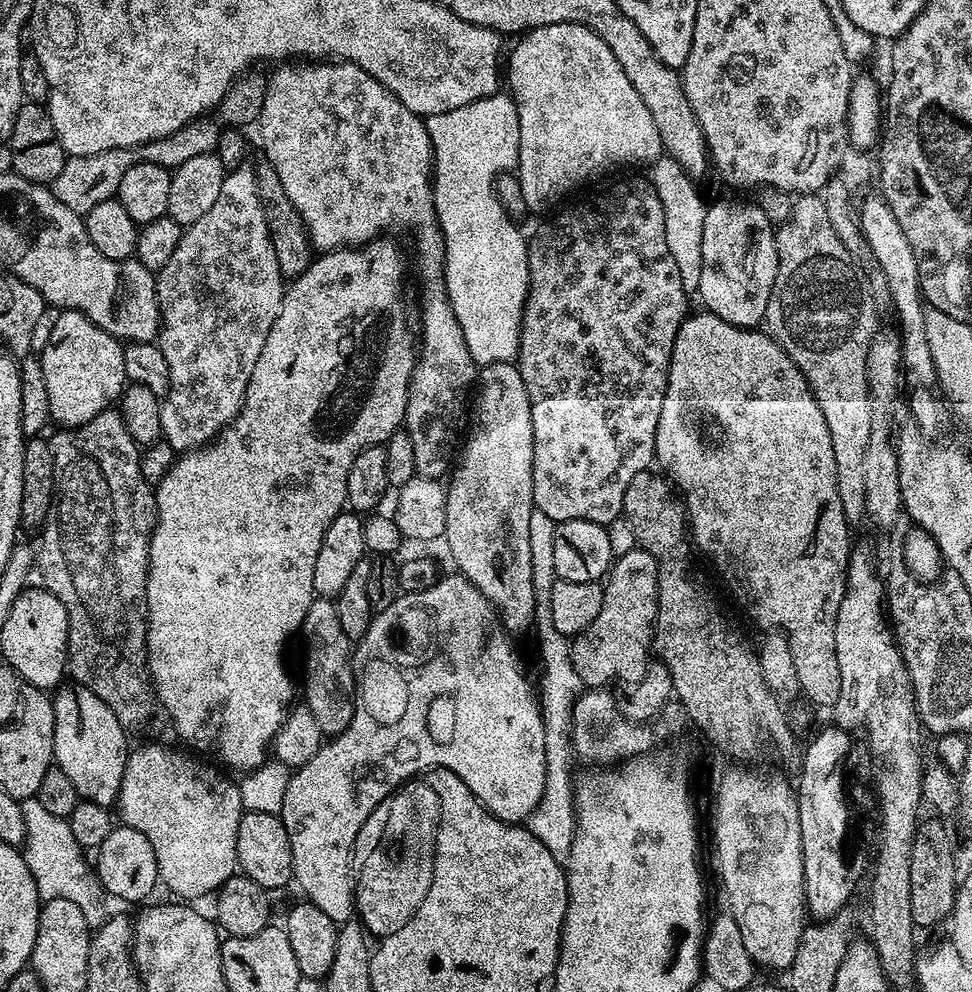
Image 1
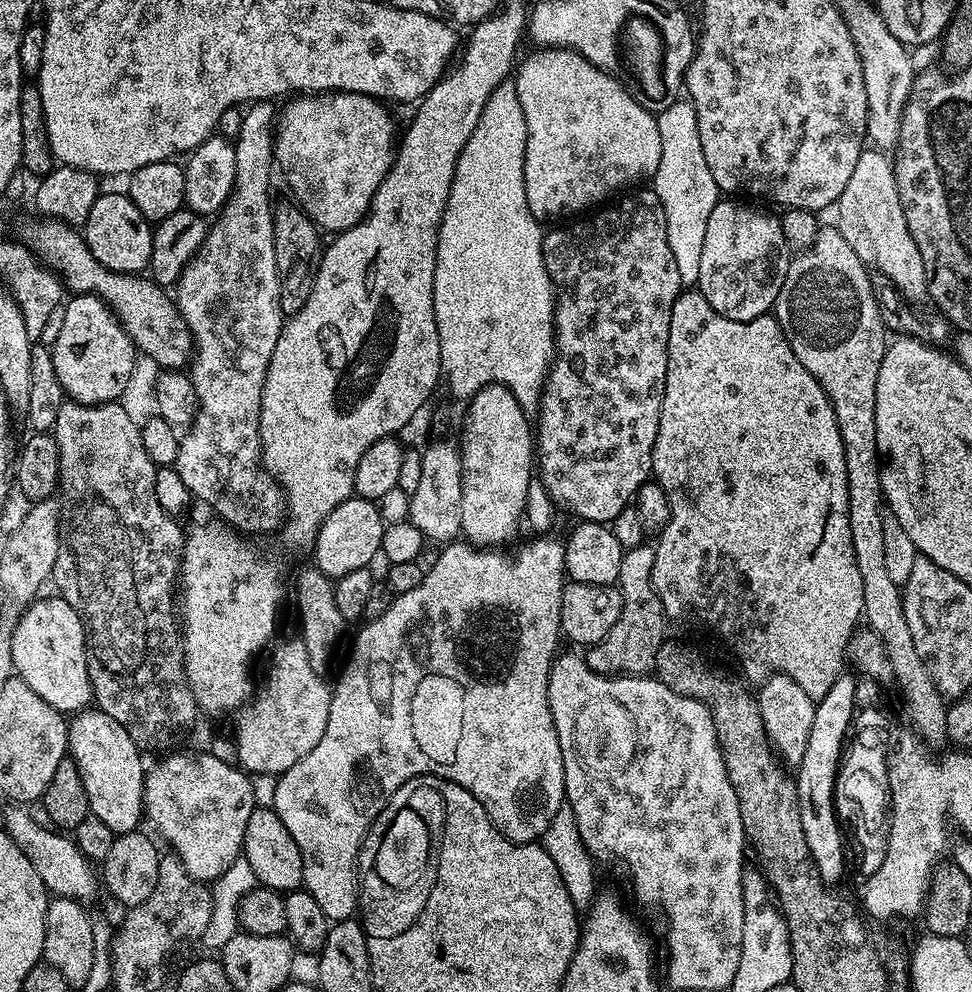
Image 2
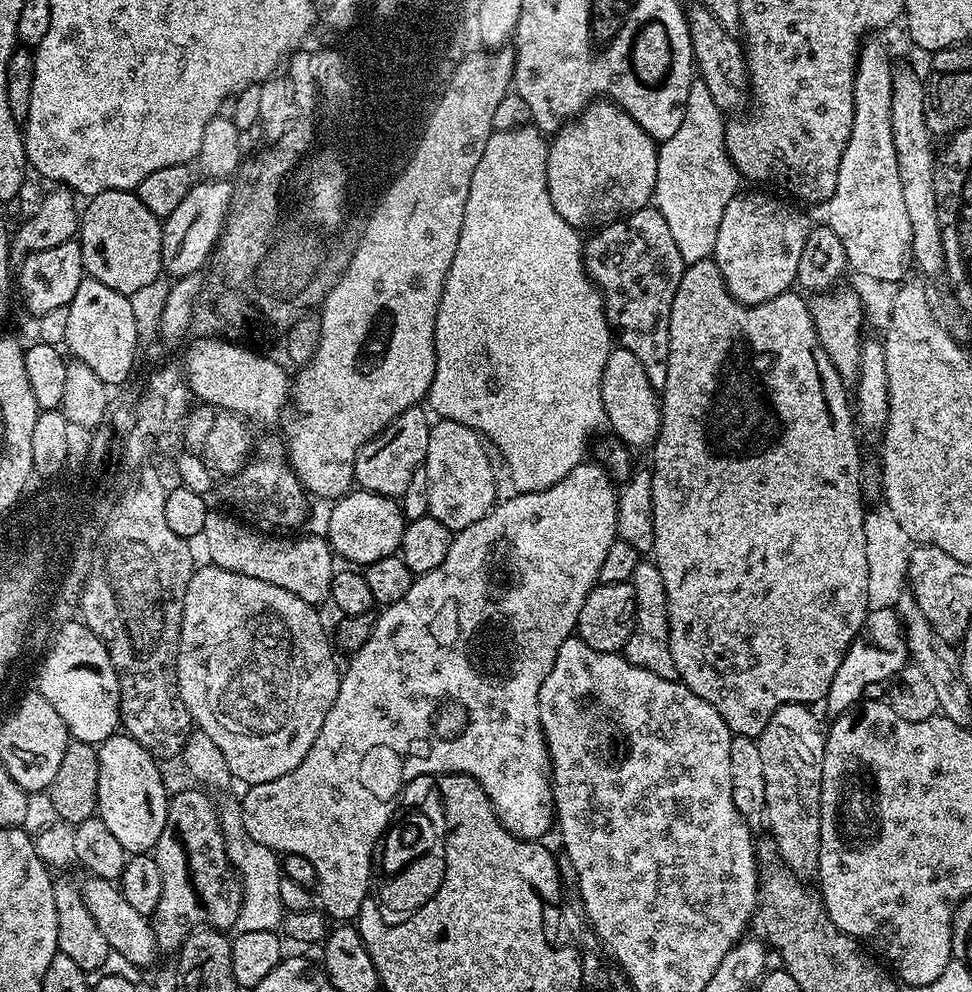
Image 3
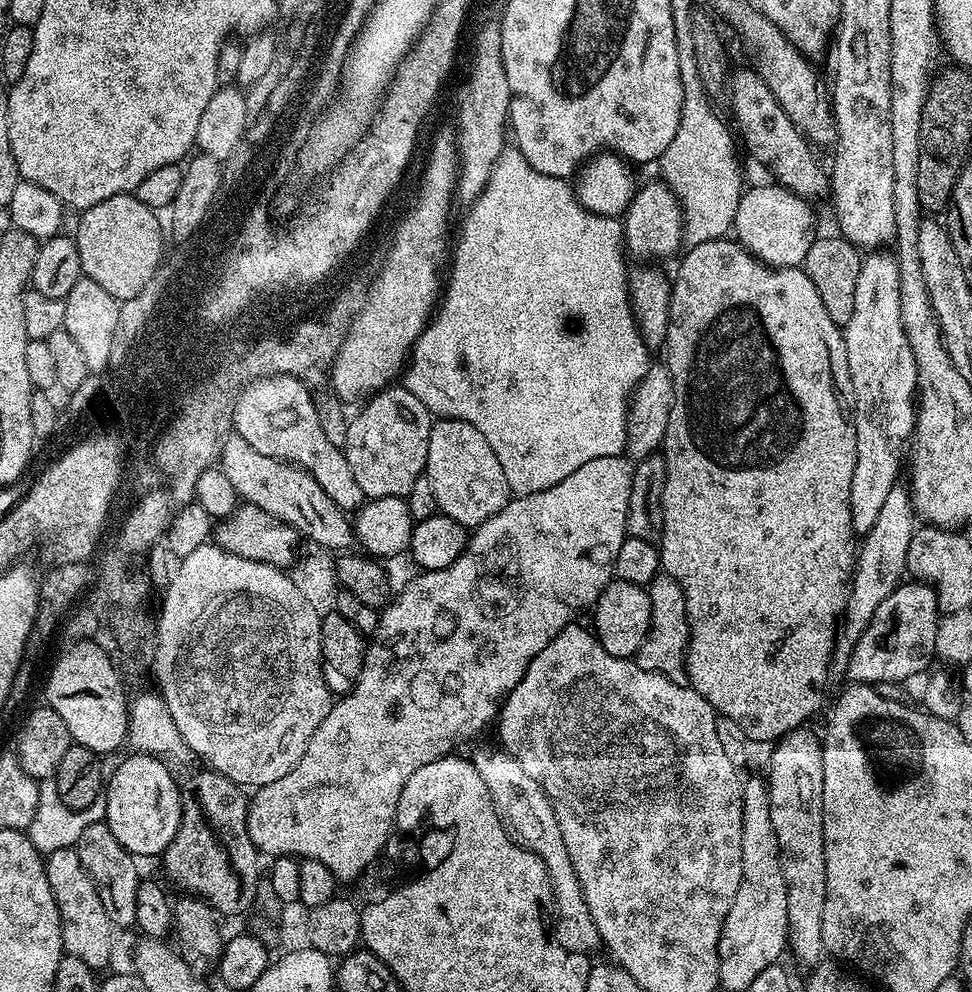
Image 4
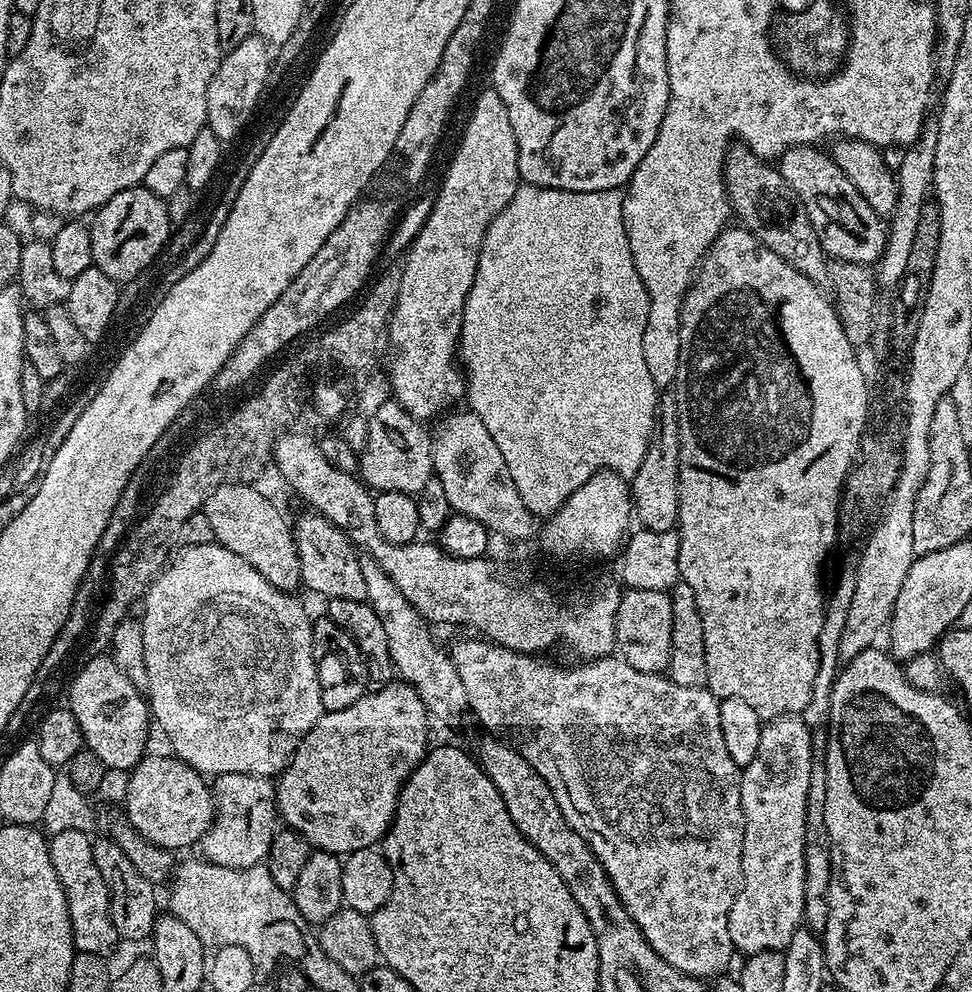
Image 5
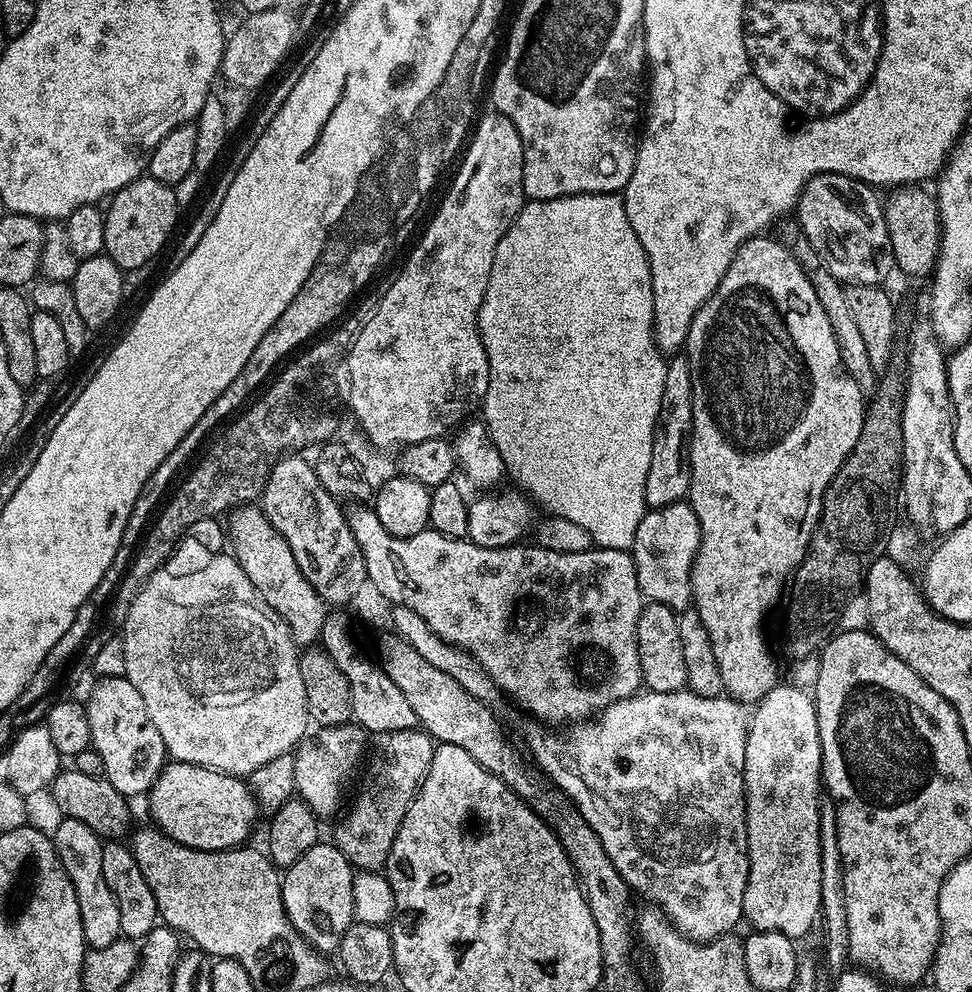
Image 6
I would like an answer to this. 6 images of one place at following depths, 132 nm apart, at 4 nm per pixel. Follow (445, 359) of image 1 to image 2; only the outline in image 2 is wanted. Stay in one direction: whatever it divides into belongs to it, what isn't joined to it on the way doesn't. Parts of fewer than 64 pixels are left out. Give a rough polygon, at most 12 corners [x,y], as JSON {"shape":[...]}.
{"shape":[[361,92],[300,94],[275,163],[331,234],[367,216],[398,128]]}

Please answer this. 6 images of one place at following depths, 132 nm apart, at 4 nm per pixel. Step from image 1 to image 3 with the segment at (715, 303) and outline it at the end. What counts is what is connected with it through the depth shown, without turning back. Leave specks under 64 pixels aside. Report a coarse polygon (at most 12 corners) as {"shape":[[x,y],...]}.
{"shape":[[760,192],[734,195],[712,259],[735,300],[795,285],[812,222]]}

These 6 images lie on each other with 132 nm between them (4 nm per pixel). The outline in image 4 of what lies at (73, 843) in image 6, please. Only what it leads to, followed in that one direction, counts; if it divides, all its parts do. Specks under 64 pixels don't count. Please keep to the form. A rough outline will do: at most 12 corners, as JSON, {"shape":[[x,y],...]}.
{"shape":[[75,847],[47,853],[65,953],[101,970],[114,925]]}

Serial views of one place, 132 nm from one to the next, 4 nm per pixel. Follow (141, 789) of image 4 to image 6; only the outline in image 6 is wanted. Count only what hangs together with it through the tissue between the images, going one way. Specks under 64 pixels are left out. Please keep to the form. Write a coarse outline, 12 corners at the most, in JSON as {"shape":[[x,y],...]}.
{"shape":[[181,760],[146,793],[155,827],[227,852],[258,817],[241,777]]}

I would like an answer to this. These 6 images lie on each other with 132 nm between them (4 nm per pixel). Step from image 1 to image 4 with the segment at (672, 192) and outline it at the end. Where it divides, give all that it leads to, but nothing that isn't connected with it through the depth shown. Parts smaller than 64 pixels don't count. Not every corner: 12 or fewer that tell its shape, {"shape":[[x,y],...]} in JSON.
{"shape":[[692,26],[675,34],[683,108],[658,161],[689,247],[733,229],[736,142],[700,80]]}

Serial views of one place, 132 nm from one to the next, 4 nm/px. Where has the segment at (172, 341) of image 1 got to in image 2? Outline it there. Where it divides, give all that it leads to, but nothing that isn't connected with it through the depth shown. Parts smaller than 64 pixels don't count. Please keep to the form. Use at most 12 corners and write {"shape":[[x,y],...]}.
{"shape":[[277,105],[234,137],[236,187],[174,285],[200,411],[175,468],[237,533],[276,532],[266,370]]}

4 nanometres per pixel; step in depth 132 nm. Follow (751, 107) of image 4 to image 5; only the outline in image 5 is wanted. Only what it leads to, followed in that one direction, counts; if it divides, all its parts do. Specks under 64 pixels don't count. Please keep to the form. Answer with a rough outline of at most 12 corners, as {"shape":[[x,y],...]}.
{"shape":[[786,149],[780,174],[832,260],[875,265],[885,221],[831,155]]}

